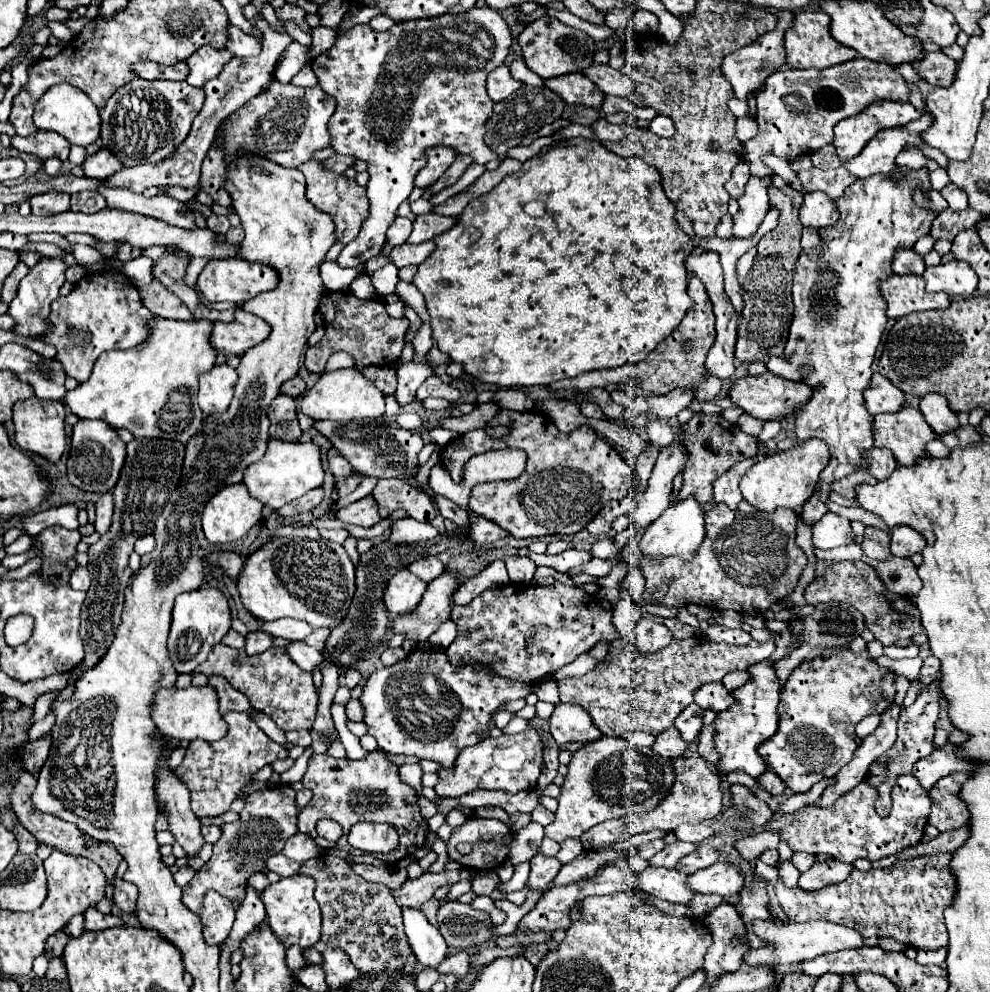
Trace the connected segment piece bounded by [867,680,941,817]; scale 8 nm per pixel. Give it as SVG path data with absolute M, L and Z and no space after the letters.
M935 680L933 684L929 684L929 688L925 692L921 692L917 696L917 700L909 708L905 708L901 712L899 722L897 722L897 740L895 740L895 744L885 754L881 754L881 758L877 758L873 762L873 766L869 766L867 784L871 784L878 791L875 808L882 817L887 816L891 810L891 790L895 784L895 776L911 772L911 768L917 760L931 754L933 734L935 734L935 720L937 720L939 708L941 708L941 690L939 690L939 682Z

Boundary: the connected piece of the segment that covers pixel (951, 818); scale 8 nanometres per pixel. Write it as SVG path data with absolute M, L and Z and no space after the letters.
M957 772L957 778L949 780L947 776L929 790L931 814L929 814L927 823L935 826L940 832L961 828L969 820L969 810L965 802L961 802L957 796L965 780L967 780L967 774Z

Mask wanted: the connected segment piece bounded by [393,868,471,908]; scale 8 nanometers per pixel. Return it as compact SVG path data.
M459 868L459 870L443 870L443 872L425 872L421 874L417 880L407 880L405 886L401 886L399 890L393 890L393 898L395 902L405 908L421 908L427 900L433 898L433 892L445 884L455 884L459 880L465 880L469 878L469 870L465 868Z

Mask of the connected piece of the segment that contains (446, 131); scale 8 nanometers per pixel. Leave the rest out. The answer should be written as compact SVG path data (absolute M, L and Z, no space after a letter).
M483 6L483 8L473 8L473 10L469 10L469 12L461 14L461 16L455 16L455 18L451 18L451 14L445 14L445 16L415 20L415 22L411 22L411 24L413 24L413 26L411 26L413 32L403 32L403 22L393 24L393 28L389 28L387 32L375 32L369 24L353 26L353 30L345 30L345 34L339 34L335 46L333 46L329 52L323 52L321 56L317 56L317 58L313 60L313 64L311 64L313 72L317 74L319 86L321 86L329 96L333 96L333 98L337 100L337 110L335 110L335 114L333 114L331 120L329 120L331 148L333 148L337 154L355 156L355 158L359 158L359 160L365 160L365 162L367 162L367 172L369 172L369 182L367 182L367 198L369 198L369 202L371 202L371 206L369 206L369 218L363 222L359 236L343 248L343 252L341 252L341 256L339 256L339 260L337 260L337 264L343 266L343 268L355 268L357 264L365 264L369 258L373 258L373 256L377 256L377 254L381 252L381 248L383 248L383 244L385 244L385 232L387 232L389 224L395 220L395 212L397 212L399 204L409 198L409 194L411 194L411 190L413 190L415 174L425 166L425 150L427 150L427 148L443 144L443 146L449 146L449 148L457 150L457 154L467 154L467 156L471 156L477 164L487 164L487 162L499 158L499 156L497 156L491 148L487 148L485 142L483 142L483 136L485 136L485 120L491 116L491 110L493 110L493 100L491 100L491 98L487 96L487 92L485 92L485 80L487 80L487 74L489 74L491 70L495 70L497 66L501 66L501 64L505 62L507 54L509 54L511 32L509 32L509 28L507 28L507 22L499 16L497 10Z

